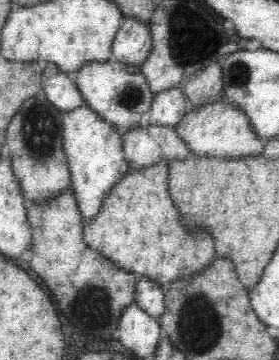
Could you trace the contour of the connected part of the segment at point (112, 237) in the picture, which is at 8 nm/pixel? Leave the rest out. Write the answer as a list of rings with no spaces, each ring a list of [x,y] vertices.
[[[161,160],[145,169],[129,169],[106,194],[100,212],[89,222],[85,222],[83,229],[84,242],[89,248],[104,254],[105,258],[122,270],[129,271],[137,277],[145,276],[149,282],[159,284],[163,289],[178,278],[198,274],[216,257],[214,241],[209,233],[203,229],[188,229],[180,221],[180,212],[168,194],[168,162]]]

